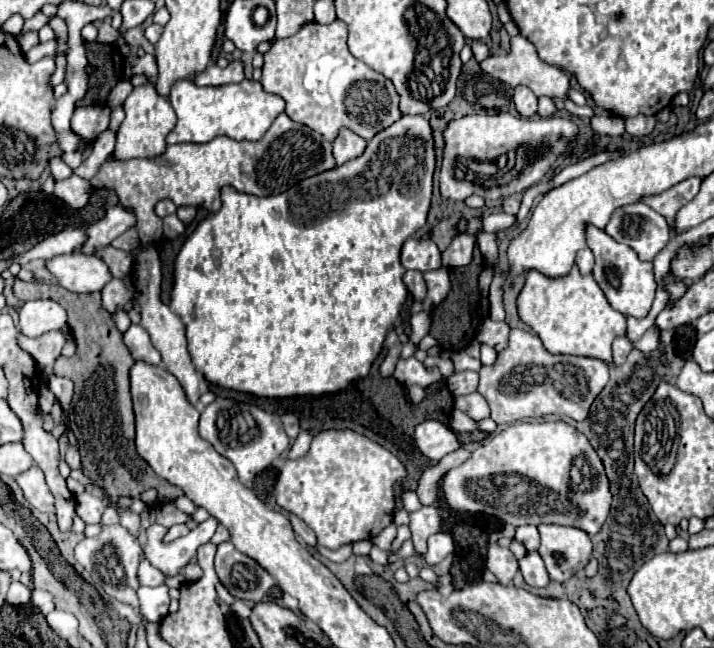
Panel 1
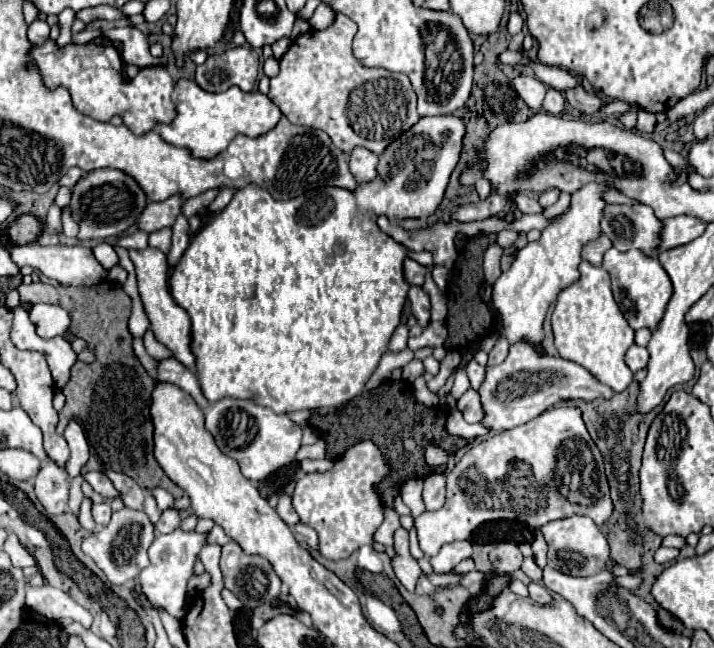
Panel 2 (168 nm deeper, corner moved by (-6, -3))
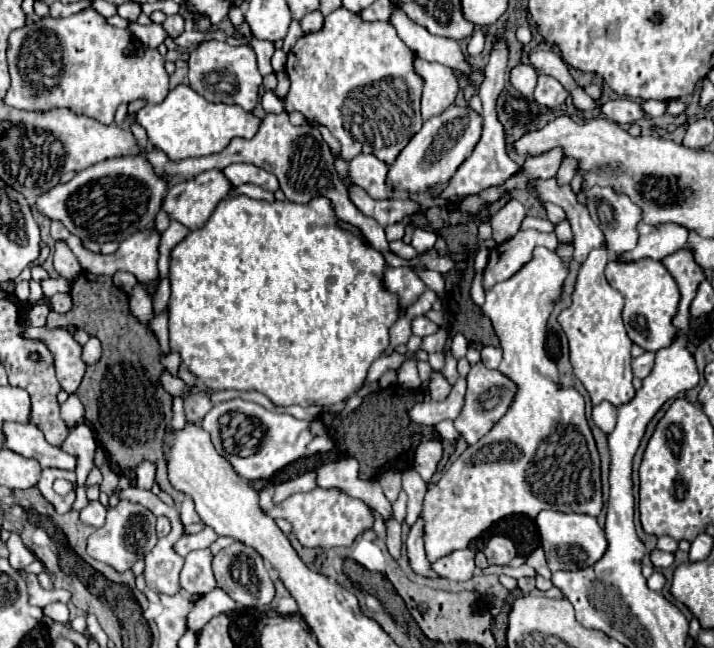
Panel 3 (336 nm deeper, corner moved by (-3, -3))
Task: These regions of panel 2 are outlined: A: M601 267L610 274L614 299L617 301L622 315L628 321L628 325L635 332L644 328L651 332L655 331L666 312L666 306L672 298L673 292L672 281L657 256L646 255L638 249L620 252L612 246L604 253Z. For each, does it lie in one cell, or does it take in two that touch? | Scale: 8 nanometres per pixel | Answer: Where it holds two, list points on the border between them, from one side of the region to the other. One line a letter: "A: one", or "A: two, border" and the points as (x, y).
A: one

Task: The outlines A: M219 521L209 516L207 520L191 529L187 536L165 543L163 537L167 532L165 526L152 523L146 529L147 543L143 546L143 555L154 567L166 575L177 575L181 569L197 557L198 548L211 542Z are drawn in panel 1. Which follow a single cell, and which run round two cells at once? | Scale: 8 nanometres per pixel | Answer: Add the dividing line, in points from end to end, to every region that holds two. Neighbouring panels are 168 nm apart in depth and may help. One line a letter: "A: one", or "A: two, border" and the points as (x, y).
A: one

